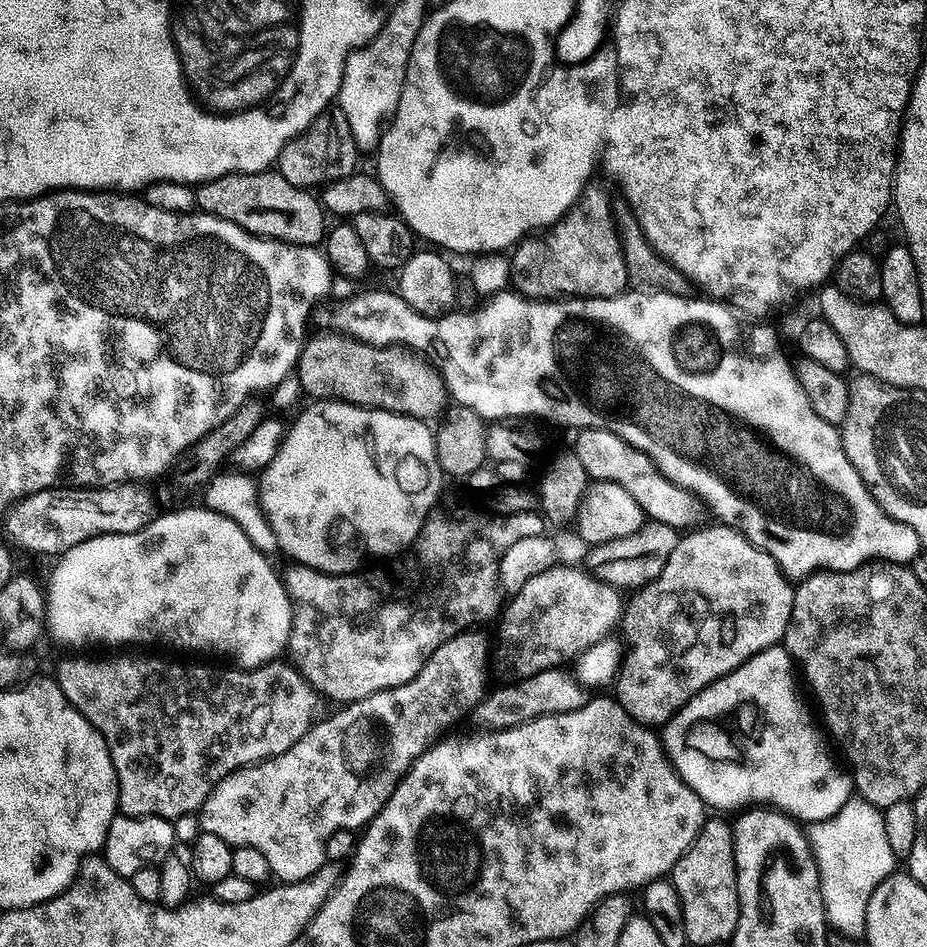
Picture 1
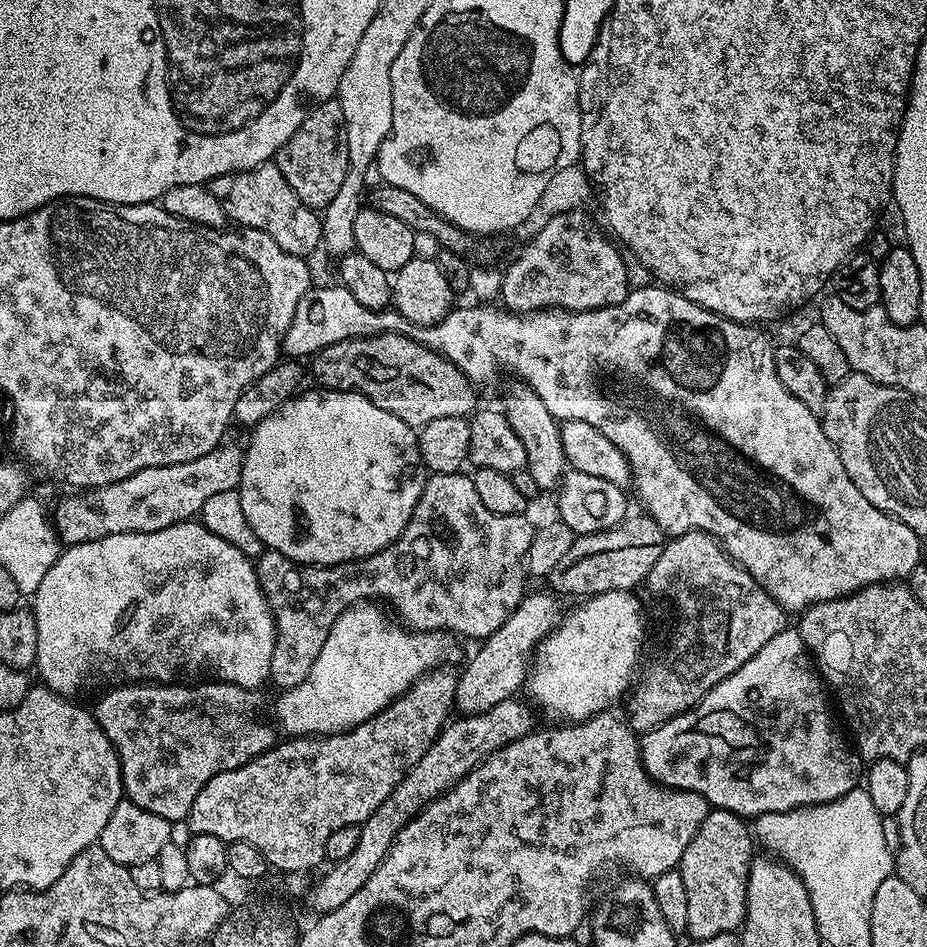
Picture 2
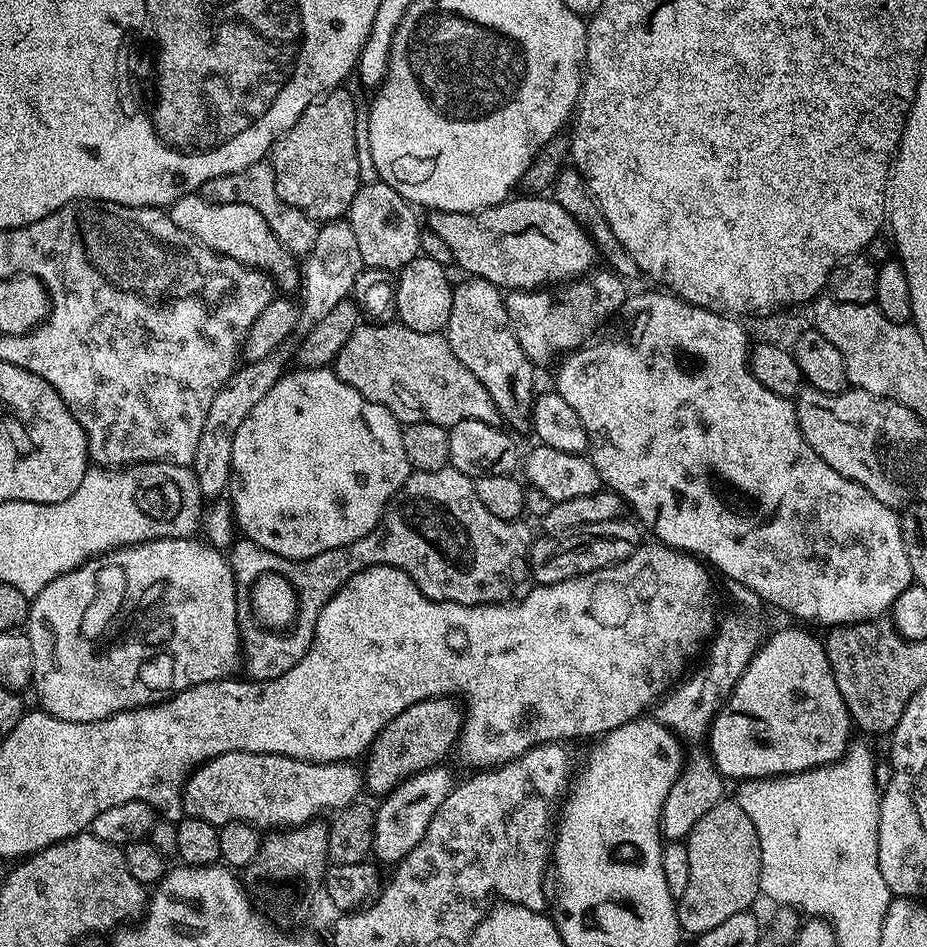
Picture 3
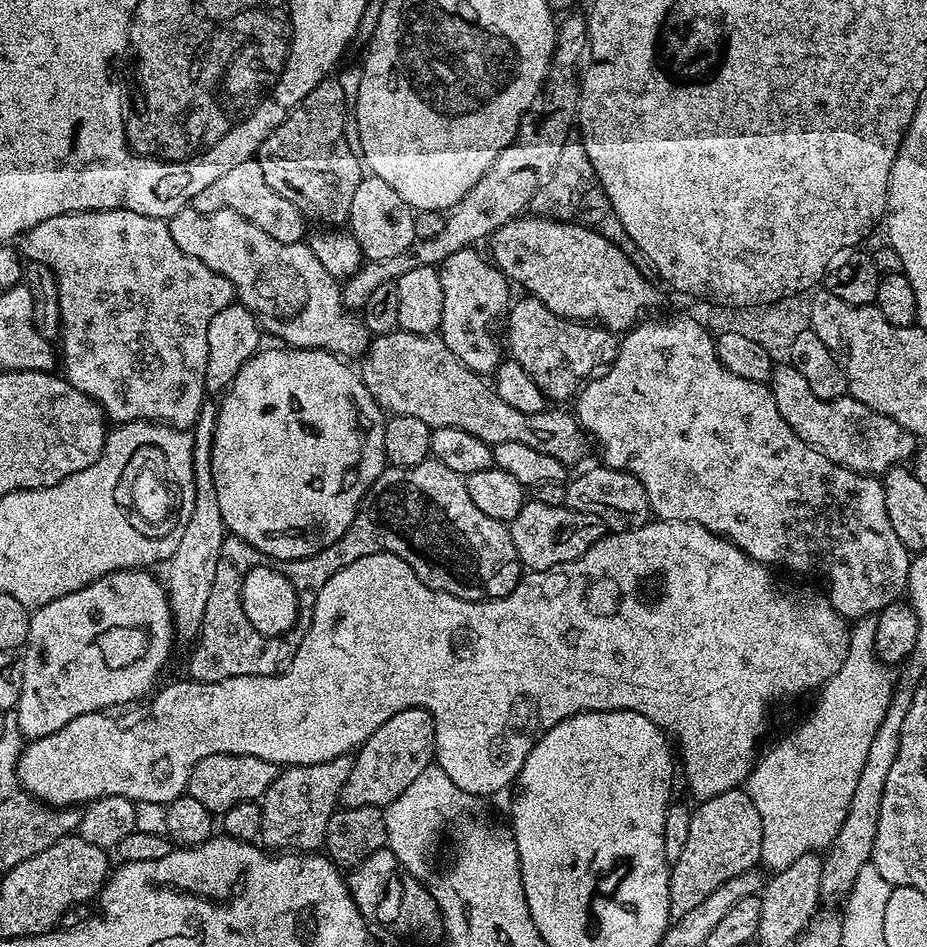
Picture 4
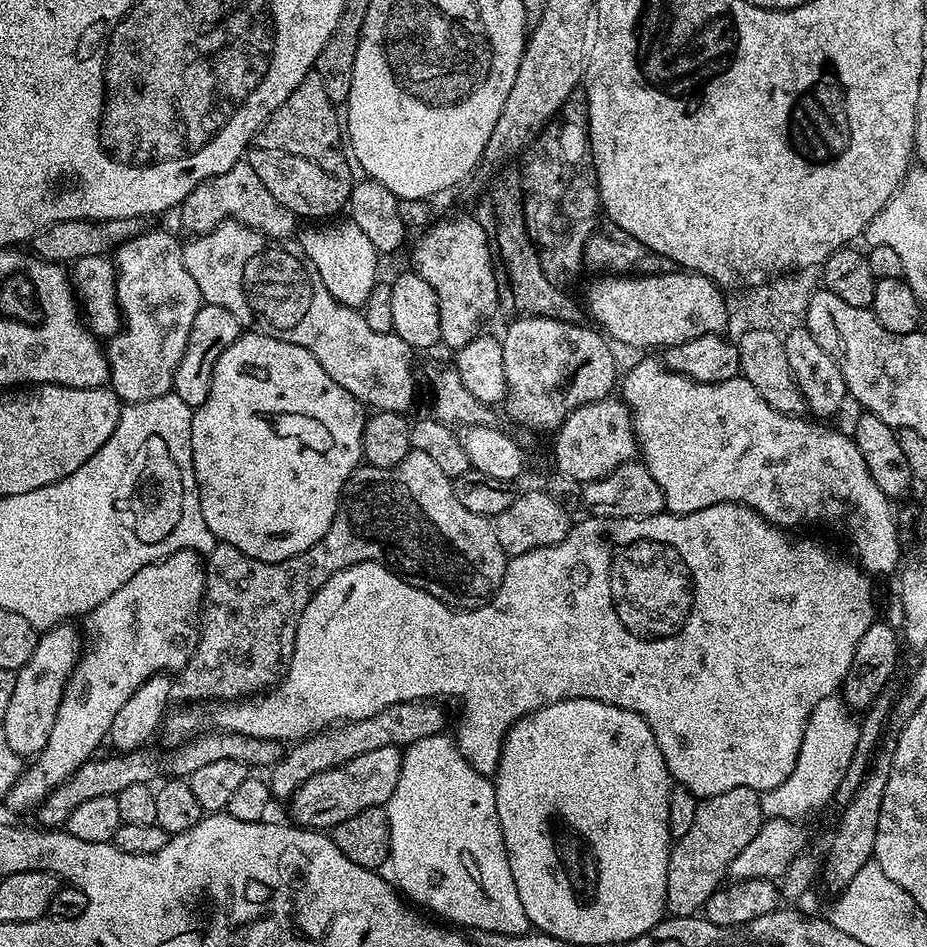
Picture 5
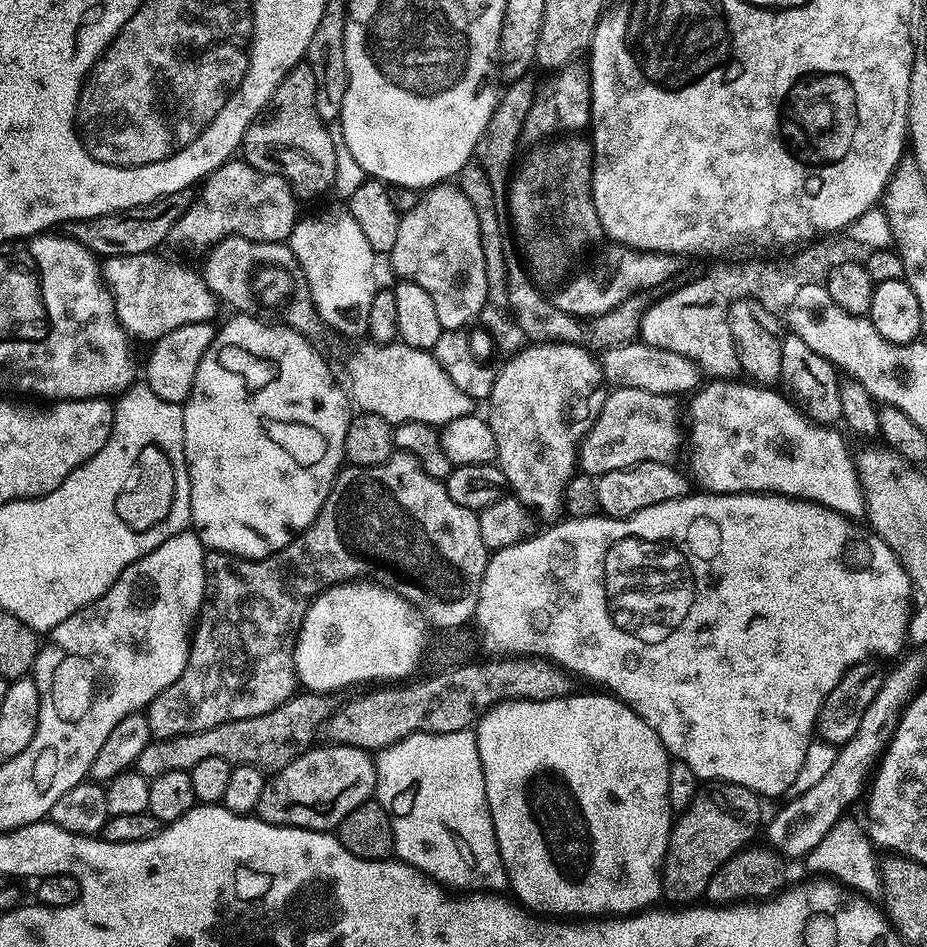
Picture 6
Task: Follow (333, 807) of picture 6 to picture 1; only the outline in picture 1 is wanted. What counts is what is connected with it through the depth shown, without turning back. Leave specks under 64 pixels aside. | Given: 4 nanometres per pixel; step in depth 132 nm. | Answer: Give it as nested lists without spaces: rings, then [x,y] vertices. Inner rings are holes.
[[[560,562],[542,570],[542,574],[534,574],[534,578],[530,578],[526,586],[522,586],[522,590],[518,590],[518,594],[511,596],[503,605],[499,617],[500,641],[494,644],[494,660],[500,663],[501,670],[508,675],[505,677],[523,678],[567,665],[567,660],[575,661],[587,648],[609,639],[617,631],[626,603],[625,597],[620,597],[623,596],[621,589],[580,568],[567,568]]]

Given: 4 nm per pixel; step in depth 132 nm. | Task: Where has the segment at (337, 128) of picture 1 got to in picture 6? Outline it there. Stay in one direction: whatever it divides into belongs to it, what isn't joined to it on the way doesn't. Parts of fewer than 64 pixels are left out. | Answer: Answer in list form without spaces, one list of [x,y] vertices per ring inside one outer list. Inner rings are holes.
[[[301,62],[278,82],[270,102],[250,122],[242,156],[258,170],[285,176],[297,193],[329,191],[334,180],[334,142],[328,129],[329,125],[318,114],[314,70]]]

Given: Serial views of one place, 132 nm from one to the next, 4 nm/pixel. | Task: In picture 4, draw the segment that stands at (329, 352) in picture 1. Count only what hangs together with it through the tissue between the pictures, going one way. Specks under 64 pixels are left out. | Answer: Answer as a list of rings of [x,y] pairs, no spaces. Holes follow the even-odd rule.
[[[397,330],[375,337],[358,364],[360,381],[377,404],[393,416],[422,418],[429,428],[454,426],[482,438],[487,444],[522,442],[566,466],[576,464],[588,452],[590,440],[571,411],[522,414],[498,398],[495,387],[483,375],[466,366],[438,334],[423,336]]]

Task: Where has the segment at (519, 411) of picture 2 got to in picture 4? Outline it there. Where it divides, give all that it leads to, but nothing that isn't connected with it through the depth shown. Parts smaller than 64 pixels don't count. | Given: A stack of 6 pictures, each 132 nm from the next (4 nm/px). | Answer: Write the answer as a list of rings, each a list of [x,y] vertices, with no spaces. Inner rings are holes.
[[[475,247],[463,248],[439,265],[442,282],[442,322],[438,335],[470,370],[481,374],[495,373],[502,359],[502,344],[492,337],[492,323],[503,317],[510,307],[510,281],[487,255],[479,256]]]

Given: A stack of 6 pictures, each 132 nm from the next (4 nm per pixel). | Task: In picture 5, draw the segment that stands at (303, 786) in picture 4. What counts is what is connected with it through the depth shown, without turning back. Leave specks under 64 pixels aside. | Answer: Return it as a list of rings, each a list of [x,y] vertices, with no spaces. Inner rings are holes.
[[[411,700],[401,704],[391,704],[386,706],[386,710],[370,718],[341,722],[325,728],[323,732],[315,732],[306,740],[293,743],[285,751],[282,759],[270,769],[273,797],[277,801],[287,801],[295,794],[296,788],[302,786],[302,782],[306,782],[306,778],[342,766],[370,750],[378,750],[382,746],[403,749],[422,738],[441,735],[445,731],[444,712],[436,704],[439,703],[432,700]]]

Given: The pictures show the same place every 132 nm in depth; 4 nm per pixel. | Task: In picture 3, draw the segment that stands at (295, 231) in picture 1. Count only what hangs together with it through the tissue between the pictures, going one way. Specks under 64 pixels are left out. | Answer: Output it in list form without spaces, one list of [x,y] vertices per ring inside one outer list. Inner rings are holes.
[[[267,159],[259,160],[254,166],[246,166],[246,170],[238,170],[234,174],[222,174],[218,178],[210,178],[210,182],[201,186],[199,195],[205,196],[207,200],[215,204],[254,206],[254,210],[258,210],[258,214],[262,214],[262,218],[266,218],[266,226],[270,226],[270,230],[274,230],[278,242],[282,242],[285,250],[297,258],[306,257],[314,249],[318,231],[317,221],[302,214],[302,210],[287,204],[282,198],[282,194],[278,194],[276,175]]]

